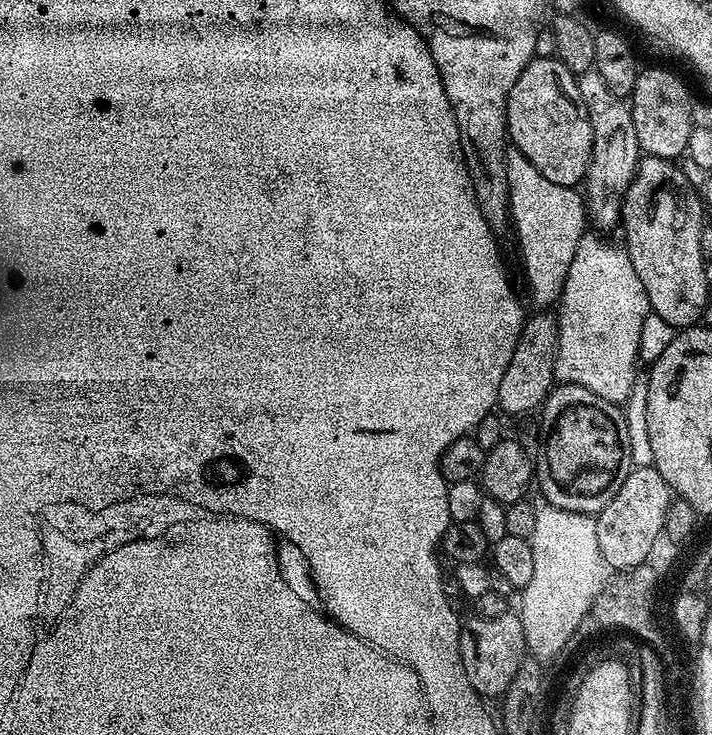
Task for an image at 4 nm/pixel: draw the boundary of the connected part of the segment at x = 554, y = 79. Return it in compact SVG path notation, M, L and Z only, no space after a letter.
M535 57L518 74L514 90L508 95L506 106L508 115L508 139L534 164L535 169L559 186L576 188L587 177L592 161L592 127L588 117L588 107L580 99L577 73L570 71L558 58Z

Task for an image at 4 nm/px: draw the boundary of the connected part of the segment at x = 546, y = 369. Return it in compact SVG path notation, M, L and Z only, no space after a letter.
M540 312L537 316L529 315L525 319L524 329L520 331L518 342L514 346L514 354L510 354L510 366L506 366L506 374L502 374L502 382L498 386L496 403L501 413L524 416L543 405L556 380L554 364L558 336L559 326L555 315L547 316Z

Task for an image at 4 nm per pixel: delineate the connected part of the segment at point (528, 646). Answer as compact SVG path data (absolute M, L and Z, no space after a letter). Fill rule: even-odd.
M545 500L535 503L534 534L529 537L533 551L534 573L524 589L521 589L518 615L522 622L525 649L536 660L542 657L555 661L559 648L579 631L584 613L591 608L591 600L602 582L602 564L598 547L597 524L589 513L566 511Z

